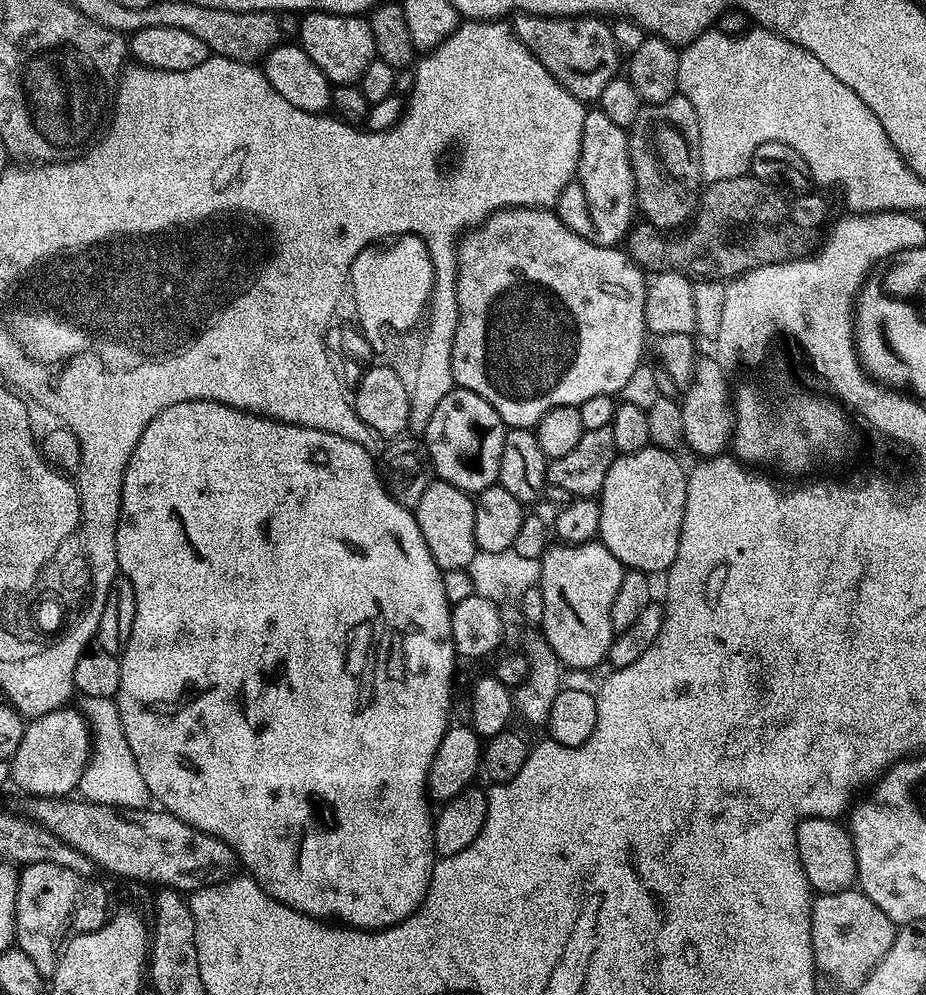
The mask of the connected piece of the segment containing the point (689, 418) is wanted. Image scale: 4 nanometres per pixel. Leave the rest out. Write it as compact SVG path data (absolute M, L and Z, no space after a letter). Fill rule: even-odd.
M701 355L696 362L690 386L683 389L682 430L684 443L693 448L700 456L716 456L723 450L734 436L734 408L728 404L728 380L726 370L711 355Z

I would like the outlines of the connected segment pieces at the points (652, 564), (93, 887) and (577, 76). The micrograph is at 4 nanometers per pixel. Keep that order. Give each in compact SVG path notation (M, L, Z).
M649 446L617 455L606 474L606 482L598 493L598 540L625 569L664 574L678 554L682 514L686 514L688 472L676 458L671 452Z
M38 862L37 864L30 864L19 869L20 881L18 882L18 902L16 903L16 943L15 947L20 948L25 952L30 961L34 962L34 967L38 970L44 978L51 978L54 970L60 961L60 953L65 944L68 943L72 937L82 934L83 932L93 932L104 925L105 920L110 915L110 907L108 908L108 892L100 884L95 884L95 879L78 874L74 870L66 870L66 866L54 866L54 862Z
M520 14L511 21L512 31L546 66L548 73L581 102L599 101L606 82L617 79L622 68L622 53L616 49L611 27L595 16L530 16Z

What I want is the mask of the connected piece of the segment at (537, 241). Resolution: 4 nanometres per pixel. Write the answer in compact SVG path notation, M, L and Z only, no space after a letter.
M502 208L499 212L492 213L483 224L473 227L471 230L463 233L462 239L459 241L456 249L456 297L458 298L458 326L456 333L452 339L452 383L455 387L465 388L474 394L478 394L478 398L486 398L486 402L490 402L490 406L494 406L494 410L502 418L502 422L508 428L530 428L535 429L536 424L547 412L554 410L558 406L570 406L575 404L579 406L582 402L586 402L586 398L598 398L599 396L615 397L616 392L620 392L632 380L632 375L640 368L640 355L644 352L644 336L646 337L646 329L644 325L644 303L647 300L647 292L649 285L646 283L645 273L633 262L627 251L621 250L619 247L603 248L594 242L590 242L586 238L582 238L578 234L574 234L574 230L570 230L564 223L560 221L560 217L555 211L546 208Z

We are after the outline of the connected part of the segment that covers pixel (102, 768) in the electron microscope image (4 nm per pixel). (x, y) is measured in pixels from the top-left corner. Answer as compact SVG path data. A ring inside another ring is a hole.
M83 697L78 710L84 715L90 733L90 751L78 789L83 799L115 808L147 808L153 803L150 790L138 771L138 762L130 754L130 742L122 730L120 708L113 698Z

